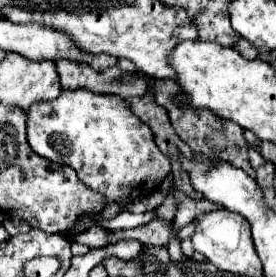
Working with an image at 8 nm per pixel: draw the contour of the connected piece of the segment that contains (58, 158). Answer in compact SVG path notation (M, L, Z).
M62 89L62 93L52 101L32 103L26 111L26 133L28 145L34 153L44 159L70 165L82 183L100 191L106 197L106 203L118 203L122 207L130 205L138 197L152 193L170 173L170 159L158 149L154 143L150 127L146 127L126 105L122 97L116 95L100 95L88 89Z

